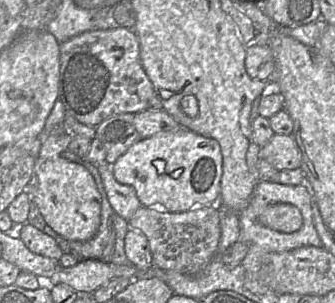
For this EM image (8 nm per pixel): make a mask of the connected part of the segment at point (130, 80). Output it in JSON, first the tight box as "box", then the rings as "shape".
{"box":[58,29,154,127],"shape":[[[133,29],[92,30],[59,44],[58,100],[78,122],[97,127],[106,118],[149,108],[154,88],[140,60],[139,39]]]}

